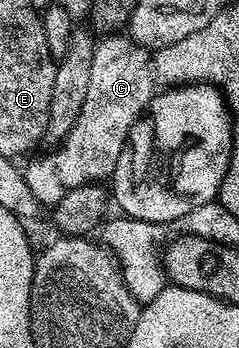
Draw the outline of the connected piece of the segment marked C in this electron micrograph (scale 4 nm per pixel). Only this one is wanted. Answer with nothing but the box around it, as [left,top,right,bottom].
[22,36,156,208]

